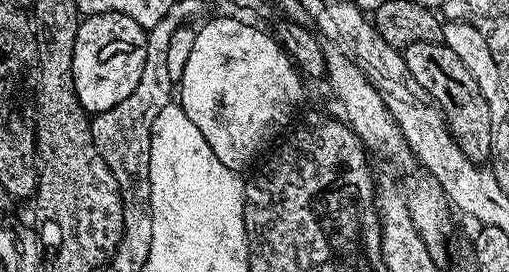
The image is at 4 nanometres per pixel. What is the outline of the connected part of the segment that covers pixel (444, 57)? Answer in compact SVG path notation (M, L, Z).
M417 43L404 49L408 69L414 74L419 88L431 95L433 102L446 119L446 125L456 138L459 146L469 155L470 159L480 161L490 154L490 114L488 101L484 101L484 93L480 93L480 85L472 81L472 73L464 69L464 61L452 53L446 44Z

